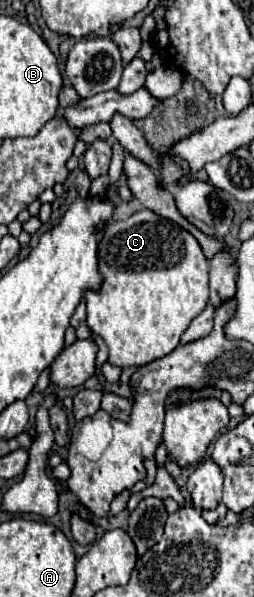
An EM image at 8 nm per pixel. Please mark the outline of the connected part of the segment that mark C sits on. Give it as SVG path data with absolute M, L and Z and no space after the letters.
M139 210L127 220L107 224L97 258L103 280L97 292L85 292L87 326L105 340L109 362L139 368L173 352L185 328L209 302L209 266L199 242L153 210Z

